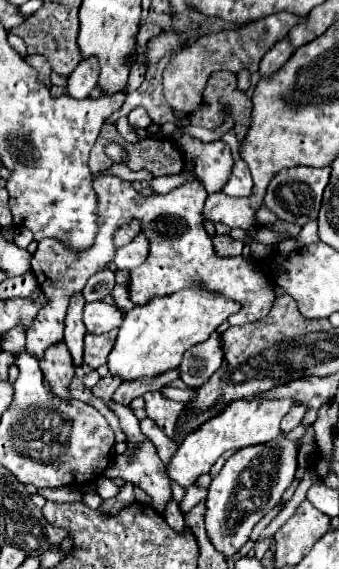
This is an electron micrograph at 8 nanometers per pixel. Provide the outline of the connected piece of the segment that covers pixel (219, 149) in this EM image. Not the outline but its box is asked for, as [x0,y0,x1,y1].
[178,132,232,194]

